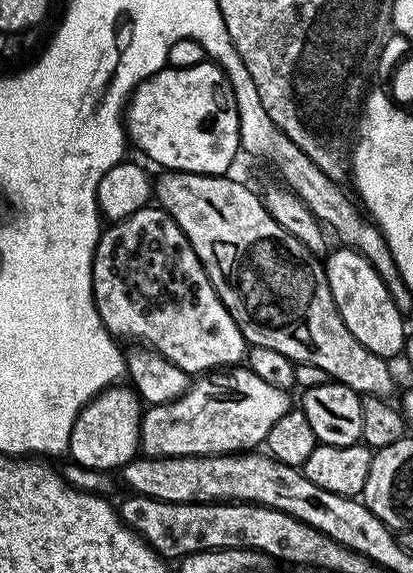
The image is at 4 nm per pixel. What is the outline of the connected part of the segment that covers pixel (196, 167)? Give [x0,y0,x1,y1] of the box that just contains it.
[126,62,240,176]

